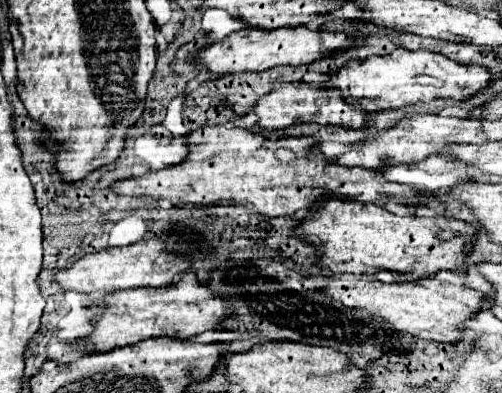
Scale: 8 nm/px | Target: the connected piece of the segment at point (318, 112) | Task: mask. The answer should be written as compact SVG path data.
M284 85L280 89L274 89L274 93L266 93L266 97L262 97L262 101L258 101L258 105L254 105L252 109L258 115L258 125L262 129L284 129L292 123L322 123L322 125L342 125L342 127L362 127L364 125L364 117L366 111L360 109L352 109L340 95L338 89L326 89L322 85L318 87L310 87L310 85Z

